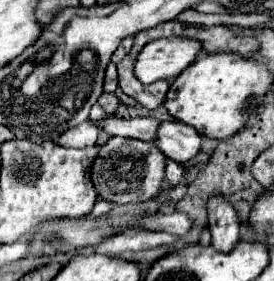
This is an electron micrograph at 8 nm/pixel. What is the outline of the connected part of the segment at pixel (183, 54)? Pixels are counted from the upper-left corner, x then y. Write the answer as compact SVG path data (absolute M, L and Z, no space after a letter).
M166 38L148 42L138 54L134 76L142 84L152 84L156 80L172 82L182 70L186 70L192 60L202 52L196 40L188 38Z

